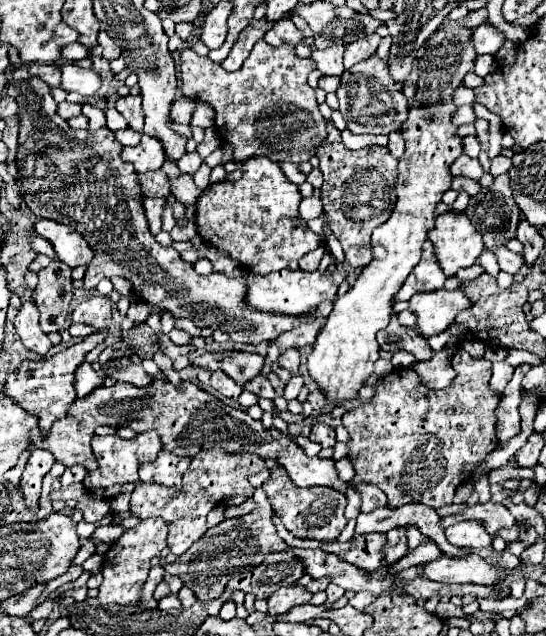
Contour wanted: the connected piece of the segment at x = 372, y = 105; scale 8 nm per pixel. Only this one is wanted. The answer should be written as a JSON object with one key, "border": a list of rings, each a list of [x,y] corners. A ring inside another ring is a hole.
{"border":[[[377,55],[359,61],[353,69],[343,71],[341,75],[341,85],[337,89],[337,99],[339,99],[339,111],[343,113],[343,117],[347,119],[357,119],[363,117],[365,111],[367,115],[385,115],[385,113],[397,113],[397,111],[405,111],[407,109],[407,99],[401,93],[401,89],[395,87],[395,83],[391,85],[391,77],[387,73],[387,63],[381,61]]]}

